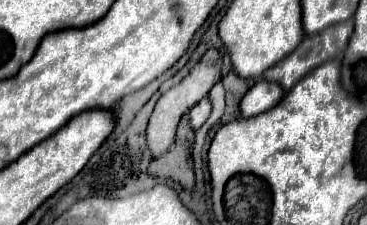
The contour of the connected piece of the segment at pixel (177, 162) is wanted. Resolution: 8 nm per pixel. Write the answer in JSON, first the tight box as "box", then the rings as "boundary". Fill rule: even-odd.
{"box":[149,114,195,190],"boundary":[[[185,114],[181,118],[179,128],[177,128],[173,148],[165,156],[151,160],[149,174],[153,178],[171,178],[171,180],[179,182],[183,186],[183,190],[191,190],[195,186],[193,160],[191,160],[191,140],[193,140],[193,130],[191,130],[189,118]]]}

